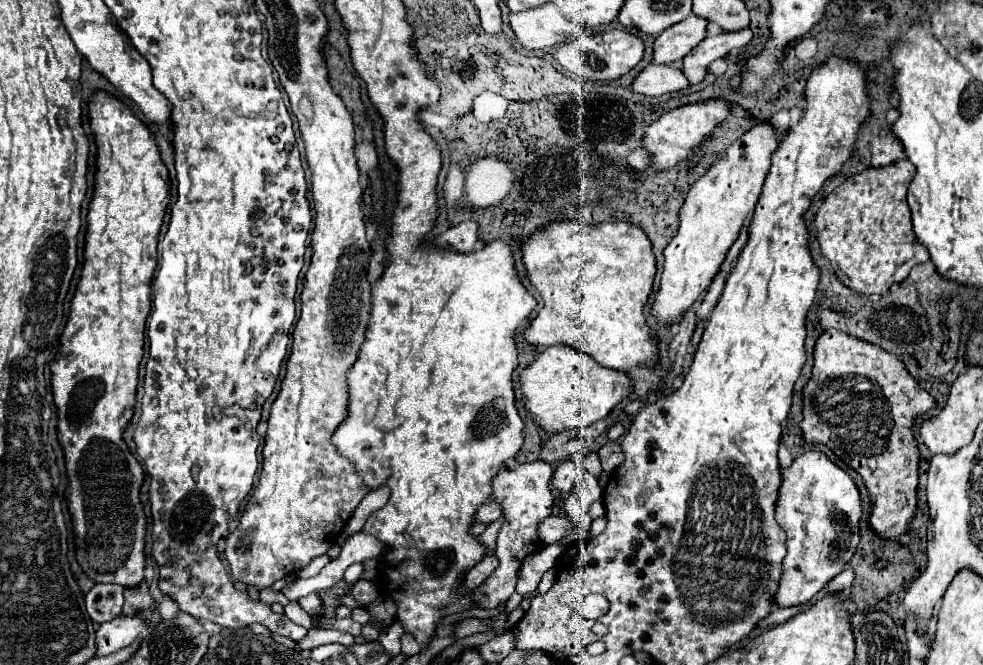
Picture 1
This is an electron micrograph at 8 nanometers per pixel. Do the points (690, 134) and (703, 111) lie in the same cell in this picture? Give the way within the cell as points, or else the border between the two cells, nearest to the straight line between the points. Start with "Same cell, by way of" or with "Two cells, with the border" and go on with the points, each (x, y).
Same cell, by way of (694, 123)

